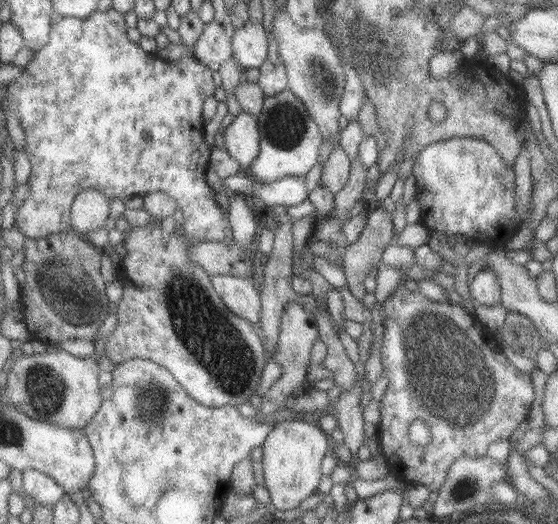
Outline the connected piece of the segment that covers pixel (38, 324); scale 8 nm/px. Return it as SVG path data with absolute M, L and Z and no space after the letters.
M71 228L64 233L58 233L44 239L28 238L25 245L26 283L22 289L22 313L28 324L32 337L53 347L69 339L89 339L98 337L104 321L110 315L110 301L106 295L106 279L102 275L103 249L92 244L87 237Z

